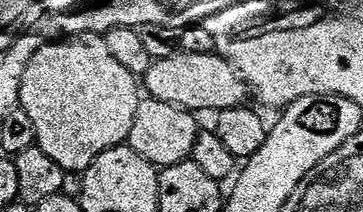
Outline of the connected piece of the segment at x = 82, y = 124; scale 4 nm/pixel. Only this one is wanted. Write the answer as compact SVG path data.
M103 34L69 35L45 42L44 46L32 54L30 65L26 65L26 73L22 73L18 106L26 109L34 124L36 146L42 149L42 153L54 157L64 172L82 173L102 153L127 144L130 129L134 129L134 113L138 113L141 98L142 91L137 76L129 73L110 54Z

